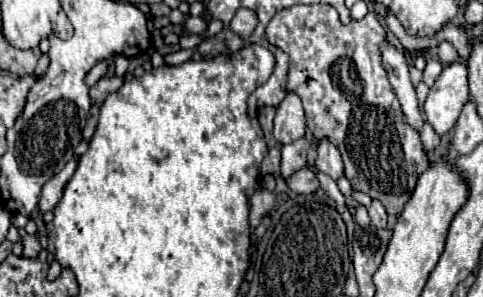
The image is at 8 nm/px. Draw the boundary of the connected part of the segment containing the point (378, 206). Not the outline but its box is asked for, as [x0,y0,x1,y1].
[368,200,386,228]

